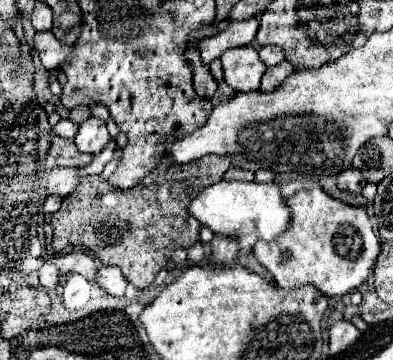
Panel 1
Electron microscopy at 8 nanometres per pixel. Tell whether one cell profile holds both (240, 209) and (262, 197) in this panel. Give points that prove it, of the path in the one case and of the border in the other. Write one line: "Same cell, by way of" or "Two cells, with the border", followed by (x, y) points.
Same cell, by way of (250, 200)

